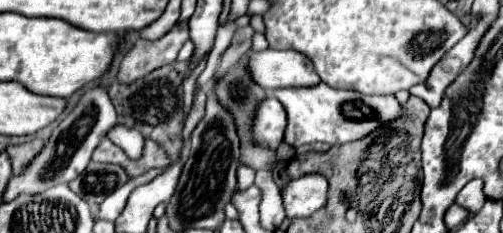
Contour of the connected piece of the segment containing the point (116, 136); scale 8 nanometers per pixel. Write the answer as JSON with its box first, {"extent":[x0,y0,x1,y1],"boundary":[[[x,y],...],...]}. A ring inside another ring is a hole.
{"extent":[107,125,143,161],"boundary":[[[115,125],[113,127],[113,131],[109,131],[109,135],[107,135],[115,145],[119,145],[125,153],[127,153],[127,157],[133,161],[137,161],[137,159],[141,159],[141,155],[143,155],[143,145],[139,145],[137,143],[137,139],[143,139],[137,131],[133,131],[133,129],[125,129],[125,125]]]}

